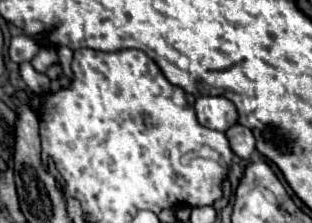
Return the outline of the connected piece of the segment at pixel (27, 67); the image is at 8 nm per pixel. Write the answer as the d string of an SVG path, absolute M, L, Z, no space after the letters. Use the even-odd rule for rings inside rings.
M30 62L21 63L19 73L26 85L36 94L46 94L49 90L50 80L46 74L35 71Z

